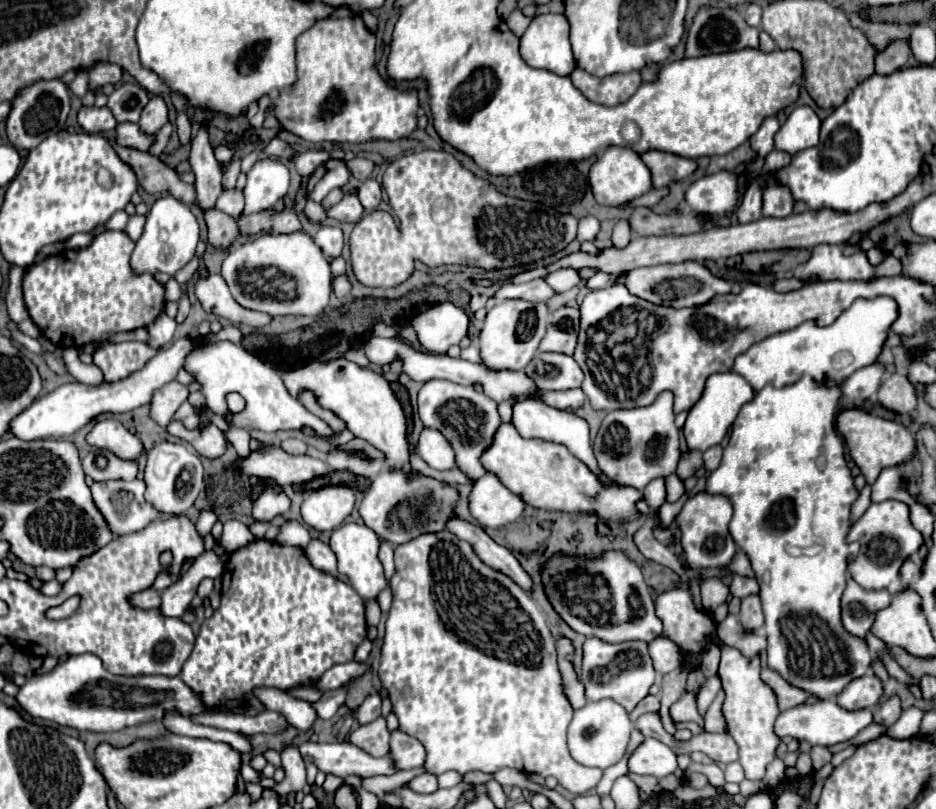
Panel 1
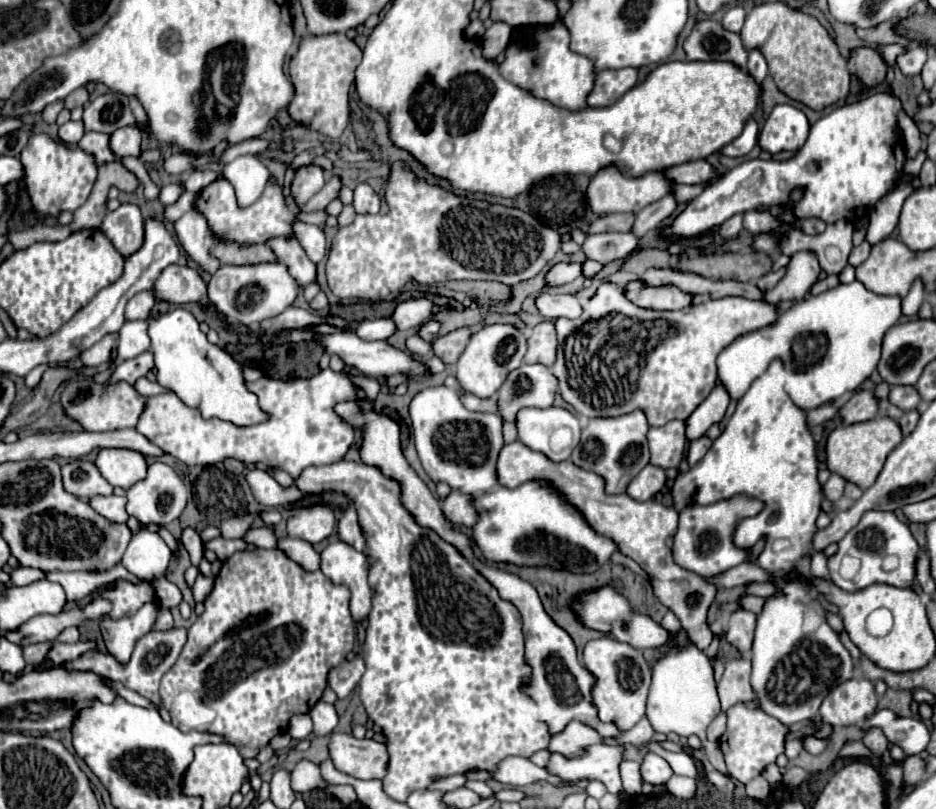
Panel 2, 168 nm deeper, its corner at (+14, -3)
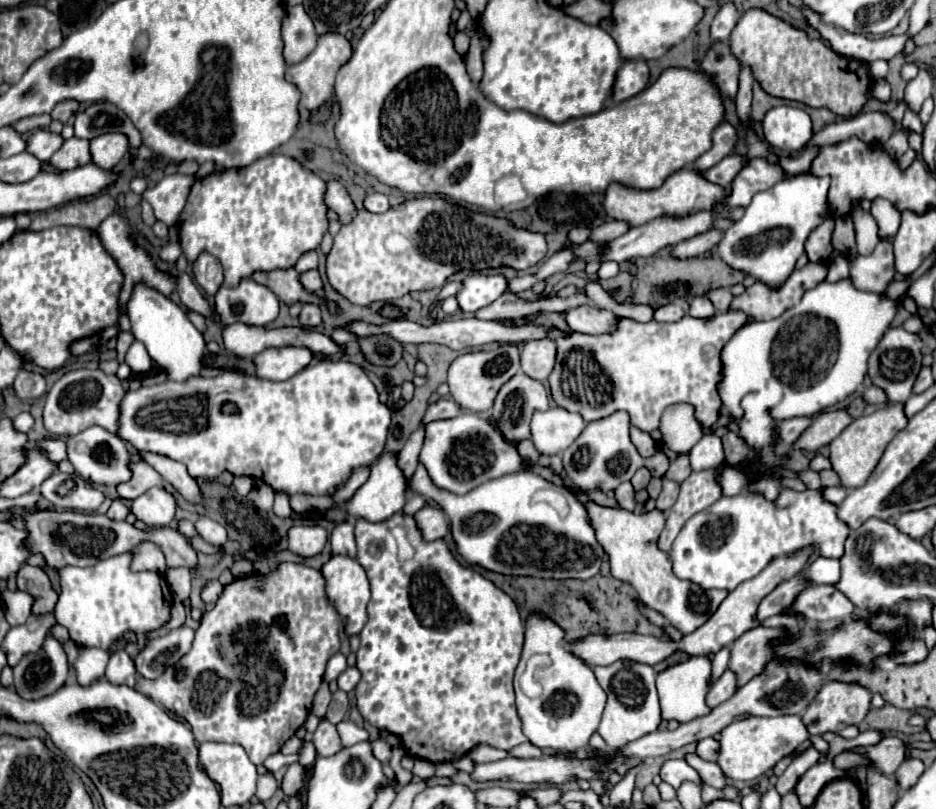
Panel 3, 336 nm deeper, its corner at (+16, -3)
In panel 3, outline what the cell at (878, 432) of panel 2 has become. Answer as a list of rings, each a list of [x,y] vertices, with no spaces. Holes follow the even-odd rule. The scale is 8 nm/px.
[[[890,404],[886,408],[880,408],[868,416],[856,418],[848,428],[842,430],[838,438],[830,442],[830,462],[832,470],[840,476],[844,488],[858,488],[868,482],[868,476],[874,472],[884,448],[888,442],[908,424],[904,410],[900,404]]]

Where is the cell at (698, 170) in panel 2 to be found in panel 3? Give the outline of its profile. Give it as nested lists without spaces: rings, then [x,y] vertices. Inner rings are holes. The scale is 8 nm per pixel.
[[[726,156],[722,162],[718,162],[716,166],[700,172],[708,182],[722,186],[724,190],[730,186],[732,178],[740,172],[740,168],[744,166],[744,158],[742,156]]]

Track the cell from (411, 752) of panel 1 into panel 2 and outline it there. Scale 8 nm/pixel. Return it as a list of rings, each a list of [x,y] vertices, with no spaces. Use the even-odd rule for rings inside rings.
[[[332,732],[330,736],[330,760],[336,770],[346,772],[360,780],[382,778],[388,766],[388,750],[376,740],[356,740],[352,734]]]

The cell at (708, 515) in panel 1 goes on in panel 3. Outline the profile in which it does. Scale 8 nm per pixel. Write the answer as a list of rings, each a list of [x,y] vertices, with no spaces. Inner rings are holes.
[[[784,488],[774,504],[758,494],[738,494],[720,498],[712,508],[692,516],[676,536],[670,560],[678,578],[692,580],[702,588],[734,590],[740,582],[754,578],[774,556],[808,544],[822,556],[840,558],[848,532],[848,526],[836,516],[836,506],[822,500],[822,490],[794,492]],[[774,508],[788,508],[788,526],[774,520]]]

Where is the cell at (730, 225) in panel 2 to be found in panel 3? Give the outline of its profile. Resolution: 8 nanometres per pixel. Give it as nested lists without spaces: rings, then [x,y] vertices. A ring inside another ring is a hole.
[[[712,228],[712,230],[704,232],[704,234],[698,234],[698,236],[690,238],[690,240],[680,242],[680,244],[672,250],[672,256],[676,256],[676,258],[702,256],[704,252],[712,250],[712,248],[722,240],[722,236],[724,236],[724,230],[716,230],[716,228]]]

